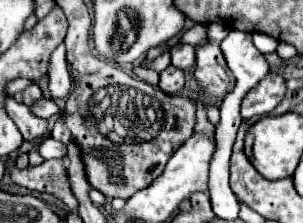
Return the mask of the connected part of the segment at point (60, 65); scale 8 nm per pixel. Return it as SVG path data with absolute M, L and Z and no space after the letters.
M60 44L52 56L50 56L50 64L48 64L48 88L52 92L54 100L60 100L64 96L68 96L70 92L70 70L68 70L68 62L66 62L66 48L64 44Z

